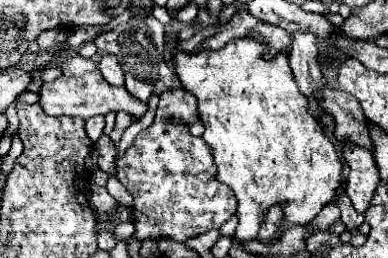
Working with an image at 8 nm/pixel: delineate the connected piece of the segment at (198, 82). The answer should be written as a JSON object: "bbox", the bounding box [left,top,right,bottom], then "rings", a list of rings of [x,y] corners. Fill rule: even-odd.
{"bbox":[172,37,342,239],"rings":[[[254,37],[234,39],[222,49],[202,51],[174,51],[172,69],[182,81],[182,87],[198,99],[198,117],[204,125],[202,139],[214,149],[214,163],[218,167],[216,177],[226,183],[236,199],[236,215],[240,219],[236,227],[236,239],[256,239],[266,209],[274,203],[288,201],[284,209],[284,227],[310,223],[320,209],[332,201],[334,189],[340,183],[342,161],[334,149],[334,143],[324,135],[324,127],[308,111],[308,99],[300,93],[286,53],[266,59],[268,45]]]}

